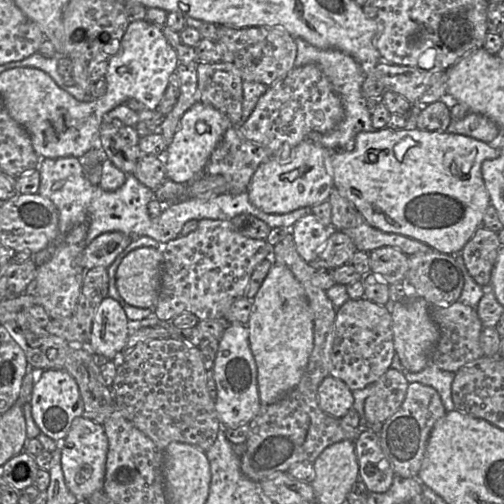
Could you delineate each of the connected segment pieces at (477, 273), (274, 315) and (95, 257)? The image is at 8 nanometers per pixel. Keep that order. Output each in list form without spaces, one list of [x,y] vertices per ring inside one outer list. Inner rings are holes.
[[[481,225],[460,251],[469,274],[483,288],[490,286],[500,247],[498,234]]]
[[[273,263],[252,299],[247,323],[249,345],[257,366],[260,402],[273,404],[300,382],[314,346],[314,323],[304,288],[285,266]]]
[[[105,232],[87,244],[83,252],[83,268],[108,268],[115,258],[132,242],[122,232]]]

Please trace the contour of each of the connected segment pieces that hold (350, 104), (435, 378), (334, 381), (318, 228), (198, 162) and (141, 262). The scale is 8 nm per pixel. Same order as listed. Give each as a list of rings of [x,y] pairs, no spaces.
[[[295,38],[294,40],[297,47],[297,55],[294,61],[295,67],[306,64],[317,65],[341,97],[344,108],[344,116],[333,130],[327,133],[310,132],[306,139],[321,145],[331,152],[346,150],[353,145],[354,138],[358,133],[374,130],[371,113],[366,107],[366,98],[361,90],[365,78],[364,68],[353,57],[338,49],[319,49],[302,38]]]
[[[429,363],[419,372],[403,371],[403,375],[409,383],[419,382],[434,388],[441,397],[446,412],[455,410],[452,400],[452,381],[455,373],[439,369],[436,365]]]
[[[328,375],[318,387],[318,405],[322,411],[341,419],[353,407],[351,389],[342,380]]]
[[[312,213],[298,219],[292,227],[297,252],[308,263],[318,259],[319,250],[330,233],[331,229],[320,223]]]
[[[198,101],[181,117],[179,127],[163,157],[167,179],[176,183],[190,183],[204,168],[226,130],[232,124],[228,117],[210,105]]]
[[[140,247],[126,255],[116,270],[116,287],[122,299],[138,308],[154,309],[158,300],[163,254],[154,247]]]

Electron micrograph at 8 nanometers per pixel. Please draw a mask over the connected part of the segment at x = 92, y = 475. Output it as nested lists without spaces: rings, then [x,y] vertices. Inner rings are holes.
[[[82,416],[75,418],[64,438],[64,446],[61,449],[61,467],[65,483],[78,501],[86,501],[93,493],[103,490],[107,452],[108,438],[103,426]]]

